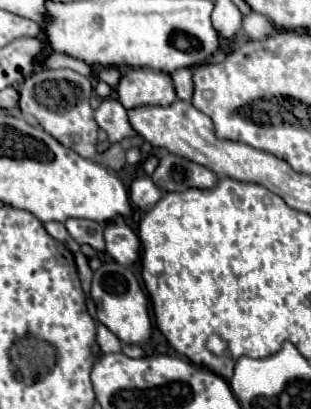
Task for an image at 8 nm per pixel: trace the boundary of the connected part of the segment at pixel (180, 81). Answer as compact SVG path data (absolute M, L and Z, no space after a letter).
M183 68L183 70L171 74L171 78L175 80L175 92L177 92L179 100L187 100L189 102L193 98L193 90L195 90L193 72L195 72L195 68Z

